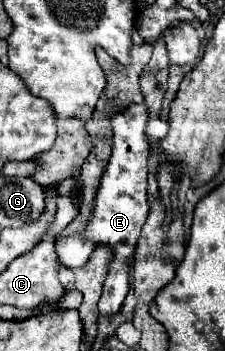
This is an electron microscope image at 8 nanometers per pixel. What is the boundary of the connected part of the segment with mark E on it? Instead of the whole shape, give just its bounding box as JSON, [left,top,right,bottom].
[56,104,148,314]

